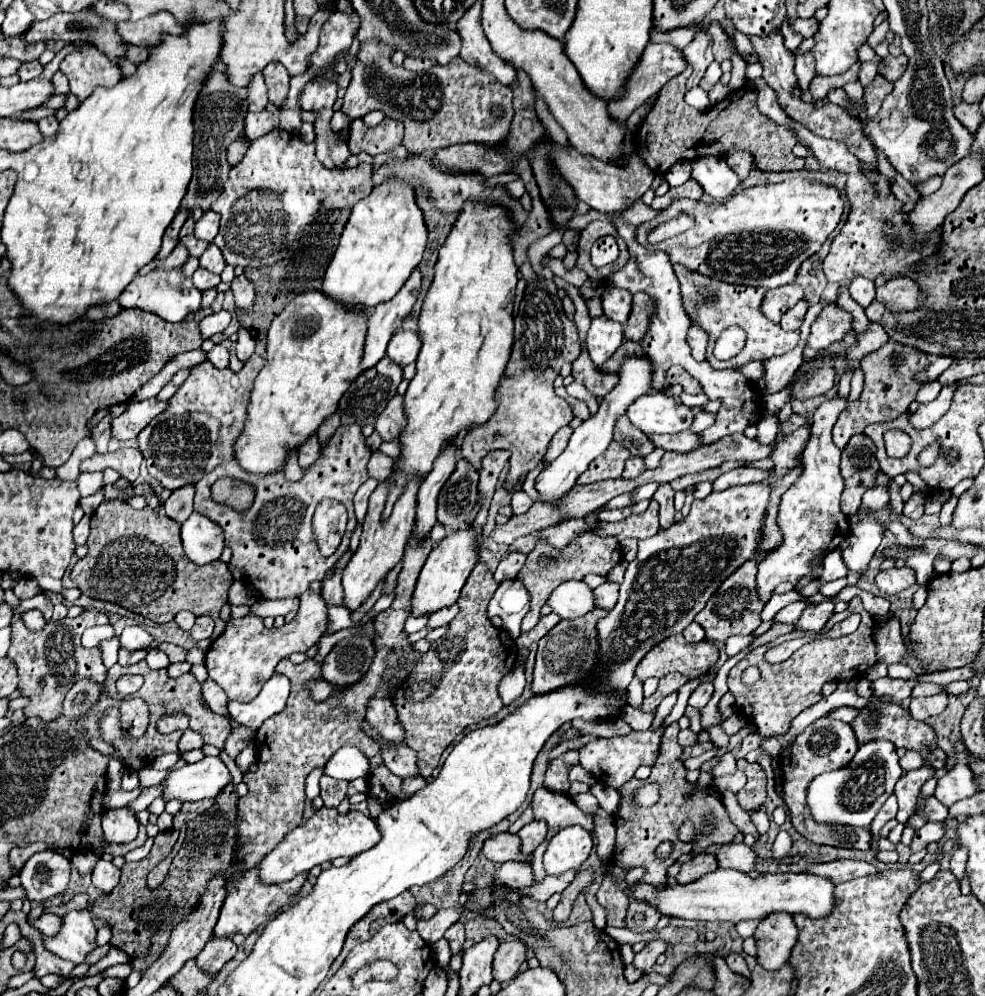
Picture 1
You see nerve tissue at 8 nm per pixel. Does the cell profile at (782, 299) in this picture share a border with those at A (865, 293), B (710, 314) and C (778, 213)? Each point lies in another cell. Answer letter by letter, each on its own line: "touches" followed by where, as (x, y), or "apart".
A: apart
B: touches (763, 313)
C: touches (780, 286)

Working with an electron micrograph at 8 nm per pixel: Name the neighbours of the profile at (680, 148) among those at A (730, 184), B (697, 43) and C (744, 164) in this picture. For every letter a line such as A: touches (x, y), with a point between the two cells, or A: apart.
A: touches (708, 155)
B: touches (689, 77)
C: touches (746, 151)

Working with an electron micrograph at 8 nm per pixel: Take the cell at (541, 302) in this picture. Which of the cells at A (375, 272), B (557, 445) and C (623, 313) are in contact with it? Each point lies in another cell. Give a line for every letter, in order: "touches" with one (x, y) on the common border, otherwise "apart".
A: apart
B: touches (551, 439)
C: apart

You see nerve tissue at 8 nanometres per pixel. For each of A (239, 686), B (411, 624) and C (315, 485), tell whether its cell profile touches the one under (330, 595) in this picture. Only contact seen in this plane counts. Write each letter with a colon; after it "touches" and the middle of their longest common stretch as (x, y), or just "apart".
A: touches (323, 599)
B: apart
C: touches (338, 559)

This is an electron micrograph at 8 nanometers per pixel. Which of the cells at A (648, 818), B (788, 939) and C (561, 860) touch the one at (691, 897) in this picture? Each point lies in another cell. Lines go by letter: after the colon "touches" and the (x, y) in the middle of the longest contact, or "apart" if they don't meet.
A: touches (653, 885)
B: touches (780, 911)
C: apart

